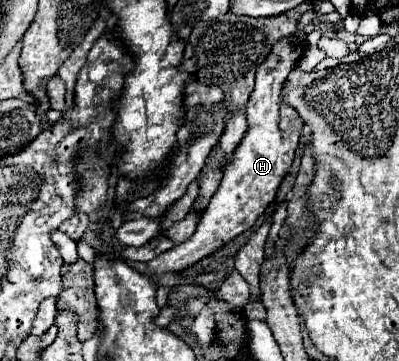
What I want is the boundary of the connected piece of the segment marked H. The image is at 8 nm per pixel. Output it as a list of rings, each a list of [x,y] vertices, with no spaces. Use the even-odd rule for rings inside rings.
[[[287,37],[287,39],[281,39],[279,43],[275,43],[269,57],[263,61],[263,65],[259,65],[259,71],[255,75],[255,89],[247,101],[249,127],[223,171],[219,191],[215,191],[215,195],[211,197],[211,203],[203,211],[197,231],[185,243],[173,247],[171,251],[165,251],[163,255],[157,255],[153,261],[147,263],[147,267],[153,275],[179,273],[179,271],[195,265],[203,257],[209,257],[219,247],[229,243],[233,237],[247,231],[257,221],[257,217],[267,209],[267,205],[275,199],[275,193],[293,163],[295,149],[297,149],[301,129],[303,129],[303,119],[289,105],[284,104],[281,97],[281,87],[283,87],[293,65],[298,63],[301,53],[303,53],[303,45],[299,45],[299,43],[295,45]],[[287,131],[291,135],[299,133],[297,139],[293,141],[293,137],[289,137]]]

